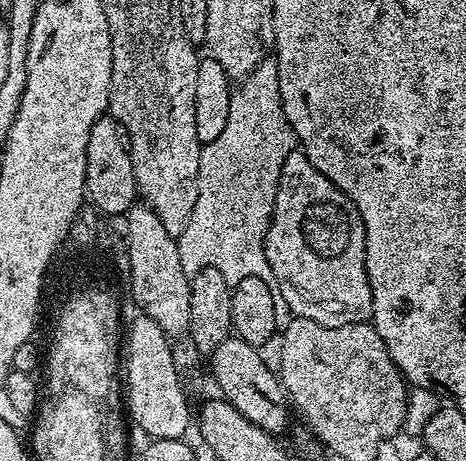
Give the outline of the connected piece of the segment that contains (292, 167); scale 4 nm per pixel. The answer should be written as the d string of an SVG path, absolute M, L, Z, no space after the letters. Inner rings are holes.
M301 151L291 153L289 159L285 159L285 167L281 167L281 179L277 183L273 215L267 228L267 238L263 246L265 247L265 259L269 259L269 267L275 276L278 296L281 298L282 304L284 301L292 309L292 314L295 317L304 317L313 323L321 323L325 327L341 327L342 325L371 321L373 291L367 274L367 236L365 235L365 223L361 219L361 211L357 211L357 207L349 199L349 195L345 195L332 181L325 179L325 175L321 175L321 171L317 171L317 167L313 167L313 163L309 163L309 159Z

